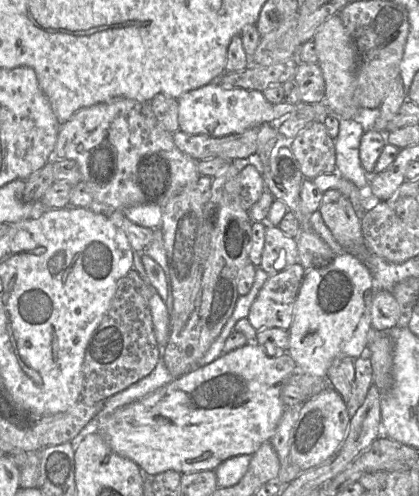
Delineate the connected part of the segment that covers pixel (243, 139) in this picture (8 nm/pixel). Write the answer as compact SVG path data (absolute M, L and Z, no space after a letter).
M259 126L244 132L224 137L211 137L201 134L186 134L180 130L173 133L177 148L196 161L223 158L247 159L251 162L257 150Z

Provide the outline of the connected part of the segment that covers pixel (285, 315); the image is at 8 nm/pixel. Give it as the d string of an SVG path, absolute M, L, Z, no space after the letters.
M297 262L269 276L252 303L247 316L257 331L265 328L290 329L298 291L306 272Z

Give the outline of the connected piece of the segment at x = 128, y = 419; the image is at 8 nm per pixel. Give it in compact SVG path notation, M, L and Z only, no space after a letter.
M248 343L115 410L102 418L97 433L113 452L132 460L149 475L167 470L181 474L215 470L231 457L253 455L264 442L270 441L286 409L281 397L282 387L297 370L288 352L269 356L259 344Z

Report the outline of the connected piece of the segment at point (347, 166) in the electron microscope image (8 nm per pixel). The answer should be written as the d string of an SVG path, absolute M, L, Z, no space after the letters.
M341 119L339 134L334 139L336 172L360 189L368 189L370 174L362 167L359 155L360 141L368 121Z

